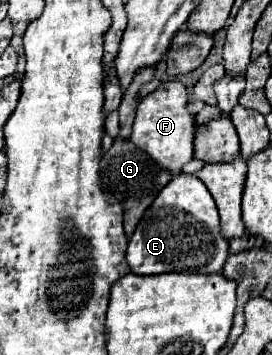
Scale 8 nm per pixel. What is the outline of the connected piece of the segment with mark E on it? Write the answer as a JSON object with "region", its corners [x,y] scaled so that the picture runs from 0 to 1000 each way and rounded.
{"region":[[[643,493],[577,549],[548,594],[533,594],[496,656],[474,673],[467,741],[504,775],[570,775],[570,769],[805,769],[842,718],[835,673],[805,656],[805,606],[746,510],[717,493]]]}

